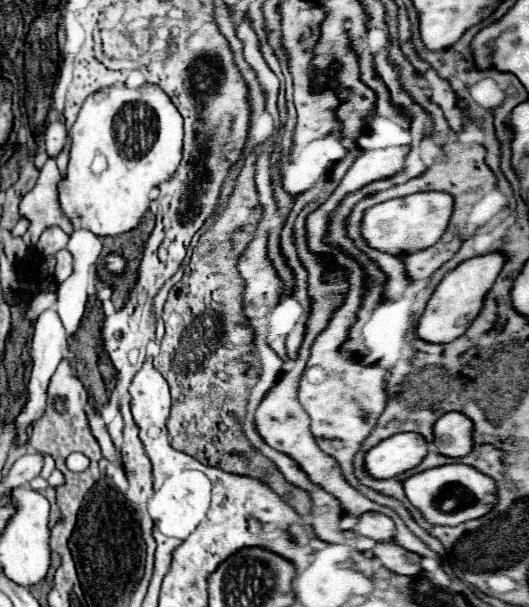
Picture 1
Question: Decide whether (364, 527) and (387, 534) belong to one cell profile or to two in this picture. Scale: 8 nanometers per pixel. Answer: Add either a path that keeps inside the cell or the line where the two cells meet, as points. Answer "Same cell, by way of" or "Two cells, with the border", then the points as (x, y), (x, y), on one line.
Same cell, by way of (376, 532)

